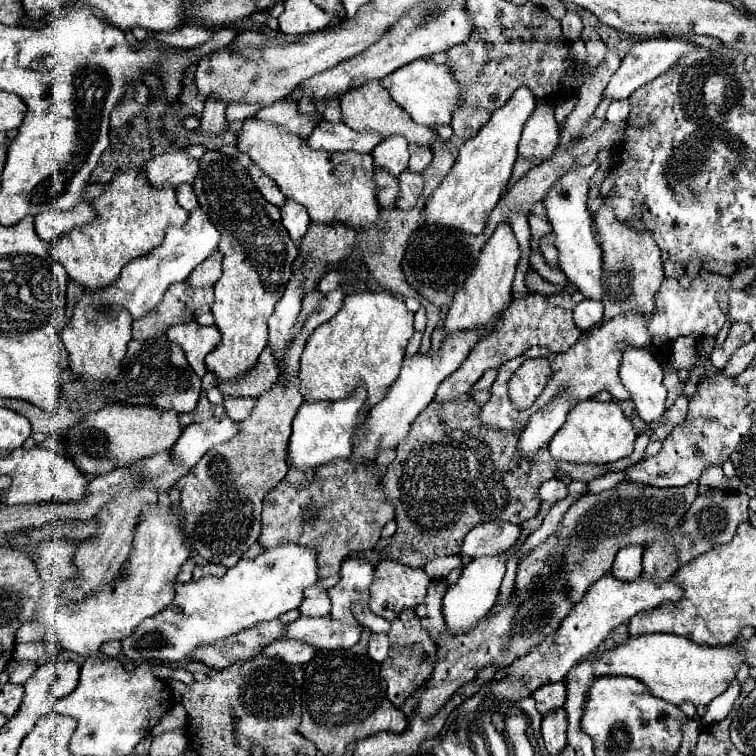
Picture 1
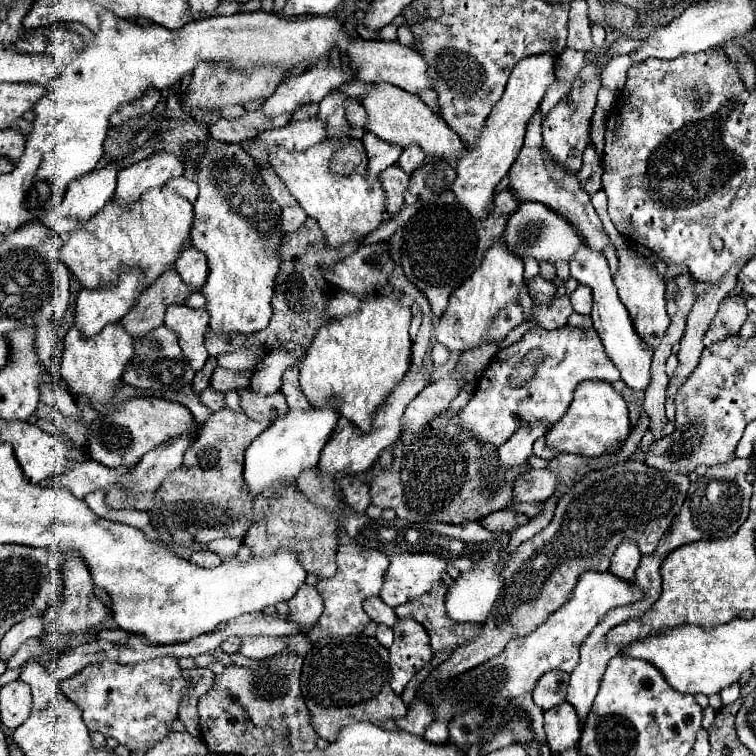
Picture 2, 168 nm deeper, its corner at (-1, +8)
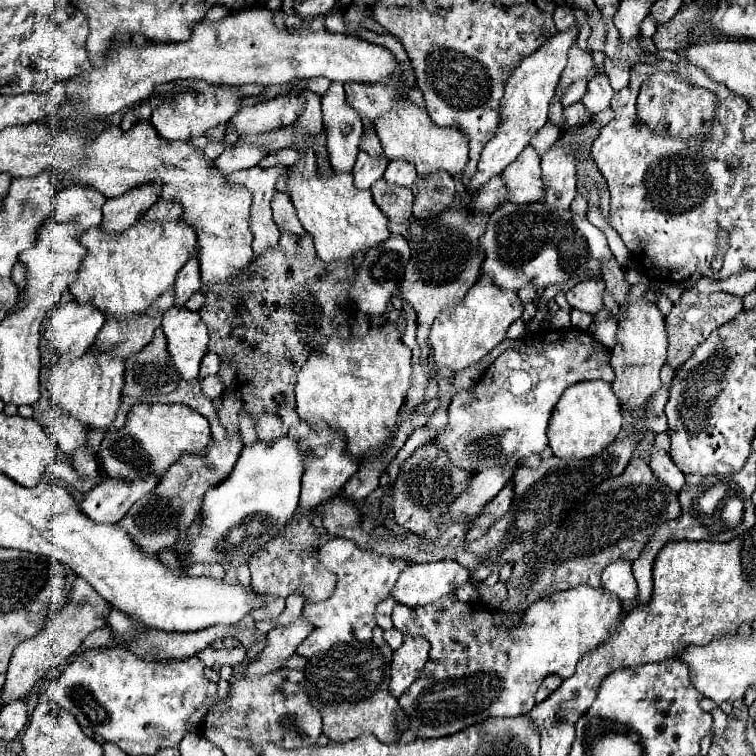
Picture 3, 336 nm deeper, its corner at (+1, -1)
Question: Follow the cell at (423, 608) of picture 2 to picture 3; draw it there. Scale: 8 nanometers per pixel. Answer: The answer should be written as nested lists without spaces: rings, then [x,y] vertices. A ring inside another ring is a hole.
[[[585,583],[567,591],[555,591],[549,597],[535,601],[529,605],[529,609],[525,609],[523,617],[513,627],[507,627],[511,621],[501,621],[499,613],[491,613],[489,623],[489,607],[479,605],[473,611],[473,603],[463,603],[455,595],[447,595],[437,603],[423,607],[397,605],[393,609],[393,625],[401,633],[417,633],[431,643],[429,661],[423,673],[411,685],[411,689],[399,697],[399,703],[409,717],[409,729],[423,739],[447,737],[477,721],[483,721],[485,717],[525,715],[535,705],[535,693],[543,679],[547,675],[559,675],[563,679],[571,677],[577,661],[599,643],[607,641],[607,637],[619,627],[621,611],[623,609],[617,597],[605,589],[593,589]]]

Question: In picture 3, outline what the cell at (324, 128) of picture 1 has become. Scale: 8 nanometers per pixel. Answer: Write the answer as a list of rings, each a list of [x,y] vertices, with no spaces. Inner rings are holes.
[[[233,145],[227,147],[215,161],[213,161],[213,169],[221,175],[229,175],[233,171],[239,169],[249,169],[253,165],[257,165],[261,161],[261,157],[265,157],[267,151],[261,147],[251,147],[251,145]]]

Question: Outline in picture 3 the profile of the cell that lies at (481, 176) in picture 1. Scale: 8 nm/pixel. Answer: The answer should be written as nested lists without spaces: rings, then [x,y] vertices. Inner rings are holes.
[[[577,25],[567,31],[557,31],[557,35],[553,35],[547,43],[543,43],[529,57],[525,57],[521,61],[521,65],[511,73],[509,83],[505,87],[503,101],[501,101],[501,127],[499,127],[497,135],[483,147],[479,167],[477,167],[475,175],[471,177],[471,185],[469,185],[471,191],[477,191],[493,175],[503,173],[503,169],[511,161],[517,159],[517,155],[523,151],[523,147],[527,147],[529,141],[533,139],[533,135],[545,125],[549,103],[555,97],[555,87],[559,81],[559,75],[565,69],[567,53],[569,53],[571,45],[575,43],[577,33],[579,33]]]

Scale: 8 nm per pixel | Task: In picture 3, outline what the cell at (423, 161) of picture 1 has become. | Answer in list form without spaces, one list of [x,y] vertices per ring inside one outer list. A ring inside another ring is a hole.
[[[391,161],[387,165],[383,177],[389,183],[395,183],[395,185],[401,185],[401,187],[407,187],[407,189],[413,189],[415,179],[417,179],[417,171],[413,169],[413,165],[409,165],[405,161]]]

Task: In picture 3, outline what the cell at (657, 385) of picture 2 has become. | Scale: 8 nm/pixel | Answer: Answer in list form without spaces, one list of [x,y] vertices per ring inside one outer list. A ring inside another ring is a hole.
[[[653,449],[651,453],[651,461],[649,461],[655,477],[665,483],[669,489],[673,489],[675,493],[685,485],[685,479],[683,479],[683,473],[677,469],[677,465],[671,461],[671,457],[661,451],[661,449]]]

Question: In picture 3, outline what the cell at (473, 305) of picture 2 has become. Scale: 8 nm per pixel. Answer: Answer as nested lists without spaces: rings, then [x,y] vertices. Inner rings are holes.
[[[487,275],[479,277],[479,281],[467,291],[459,305],[441,311],[441,315],[435,319],[429,333],[429,345],[433,347],[435,365],[449,367],[457,373],[477,363],[505,339],[511,323],[515,323],[521,313],[523,305],[517,293],[499,289]]]

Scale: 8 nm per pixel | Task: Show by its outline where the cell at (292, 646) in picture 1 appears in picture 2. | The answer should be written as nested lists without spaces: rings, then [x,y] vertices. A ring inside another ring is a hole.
[[[245,636],[243,644],[239,648],[239,654],[247,658],[269,658],[275,656],[283,650],[287,650],[287,640],[285,638],[271,638],[271,636]]]

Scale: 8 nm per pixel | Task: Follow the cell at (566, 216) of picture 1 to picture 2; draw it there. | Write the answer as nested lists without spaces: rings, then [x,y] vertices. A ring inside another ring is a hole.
[[[581,246],[575,252],[575,256],[571,256],[569,266],[571,266],[571,276],[579,284],[585,284],[585,286],[589,286],[593,290],[593,312],[591,312],[593,328],[601,336],[607,356],[619,368],[621,380],[629,388],[633,388],[637,392],[645,392],[649,388],[649,384],[651,384],[653,350],[643,344],[643,340],[635,332],[635,326],[633,326],[633,322],[629,318],[627,308],[623,306],[623,302],[617,296],[617,288],[615,288],[615,284],[611,280],[611,270],[609,270],[607,258],[603,254],[599,254],[599,252],[595,252],[595,250],[591,250],[589,246]]]

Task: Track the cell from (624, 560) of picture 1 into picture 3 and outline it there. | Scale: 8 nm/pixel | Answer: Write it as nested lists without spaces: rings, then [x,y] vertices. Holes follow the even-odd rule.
[[[615,561],[611,563],[605,573],[601,575],[601,587],[605,591],[617,595],[617,599],[623,605],[623,611],[629,611],[629,605],[633,605],[637,597],[637,583],[631,573],[631,563],[629,561]]]

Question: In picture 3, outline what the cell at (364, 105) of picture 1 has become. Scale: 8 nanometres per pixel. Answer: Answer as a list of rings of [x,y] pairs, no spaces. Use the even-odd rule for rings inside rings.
[[[399,103],[393,111],[385,113],[375,123],[375,131],[381,139],[387,159],[405,159],[415,165],[419,177],[427,177],[437,171],[457,175],[467,165],[467,137],[457,127],[439,127],[427,115],[427,109],[413,103]]]

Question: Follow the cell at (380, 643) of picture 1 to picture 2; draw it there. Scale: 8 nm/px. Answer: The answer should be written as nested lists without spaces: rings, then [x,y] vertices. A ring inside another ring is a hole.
[[[379,624],[375,638],[377,638],[385,648],[391,648],[391,644],[393,644],[393,630],[391,630],[389,626],[385,626],[385,624]]]

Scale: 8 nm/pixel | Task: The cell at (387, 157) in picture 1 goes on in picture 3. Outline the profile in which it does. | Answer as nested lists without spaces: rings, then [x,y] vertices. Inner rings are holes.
[[[359,151],[357,161],[355,161],[355,169],[351,171],[355,177],[355,185],[357,189],[369,189],[377,179],[383,177],[385,169],[387,169],[387,159],[377,159],[367,155],[365,151]]]

